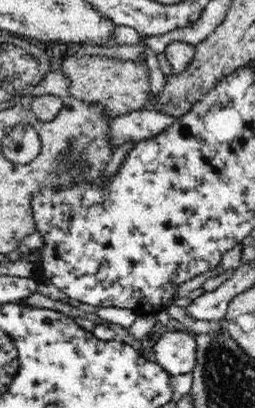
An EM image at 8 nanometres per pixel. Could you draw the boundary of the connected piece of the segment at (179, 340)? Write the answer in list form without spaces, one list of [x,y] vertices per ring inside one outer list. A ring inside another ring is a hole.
[[[166,332],[152,346],[155,362],[170,375],[184,375],[195,368],[197,343],[192,332]]]

